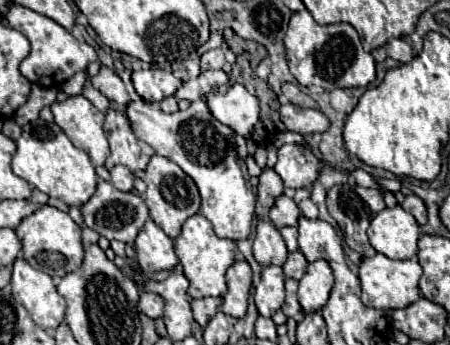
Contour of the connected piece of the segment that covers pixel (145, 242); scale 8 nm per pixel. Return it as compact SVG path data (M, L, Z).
M152 219L144 223L136 237L136 261L144 273L174 269L178 263L174 241Z

